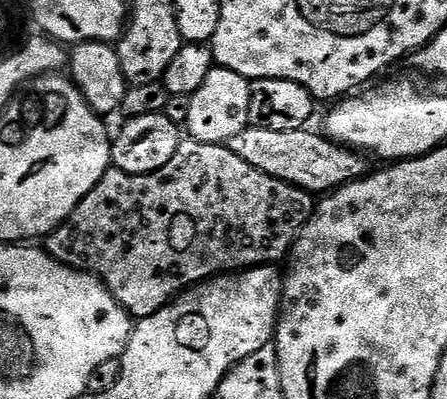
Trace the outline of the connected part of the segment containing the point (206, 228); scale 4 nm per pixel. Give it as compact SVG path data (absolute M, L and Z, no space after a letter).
M183 140L180 141L177 152L173 152L173 160L169 160L169 164L165 164L165 168L157 168L157 172L130 174L109 168L105 172L105 176L101 176L99 183L83 197L81 204L77 204L74 212L56 230L46 235L45 249L51 257L56 258L61 264L73 266L76 270L85 270L88 274L95 275L106 286L107 291L119 301L121 308L125 308L132 319L138 320L153 316L161 307L178 298L184 290L198 286L200 282L205 282L208 278L218 278L221 274L234 274L251 270L255 266L282 263L290 255L291 249L295 247L299 233L307 227L307 221L311 219L316 205L316 199L306 190L290 186L288 182L282 182L257 168L253 168L253 164L249 164L241 156L234 154L225 144Z

